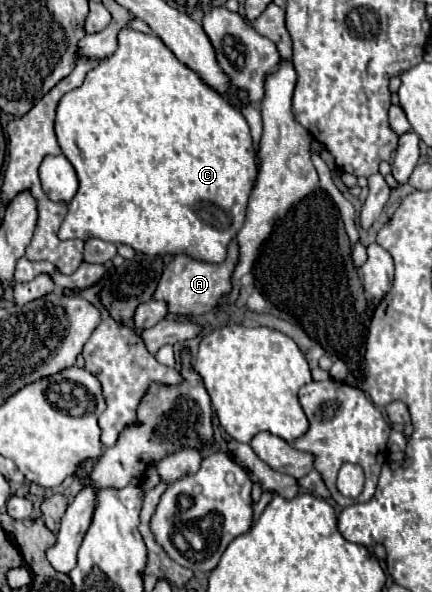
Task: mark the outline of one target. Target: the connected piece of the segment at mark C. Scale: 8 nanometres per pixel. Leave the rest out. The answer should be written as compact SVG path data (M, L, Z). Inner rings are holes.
M123 27L117 35L119 47L113 55L101 59L97 67L93 67L83 85L65 93L57 105L57 119L55 119L55 135L61 145L61 153L71 161L71 165L77 171L79 177L79 191L69 203L69 211L61 223L59 229L59 239L87 239L87 237L99 237L103 241L115 243L115 245L131 245L137 253L145 255L177 255L177 253L187 253L199 261L207 263L221 263L227 255L227 245L229 241L239 233L245 221L245 207L247 199L251 195L253 179L257 175L255 161L253 161L253 143L251 143L251 133L245 117L241 115L239 109L229 105L217 91L207 87L201 77L185 67L163 43L159 37L135 31L131 27Z

